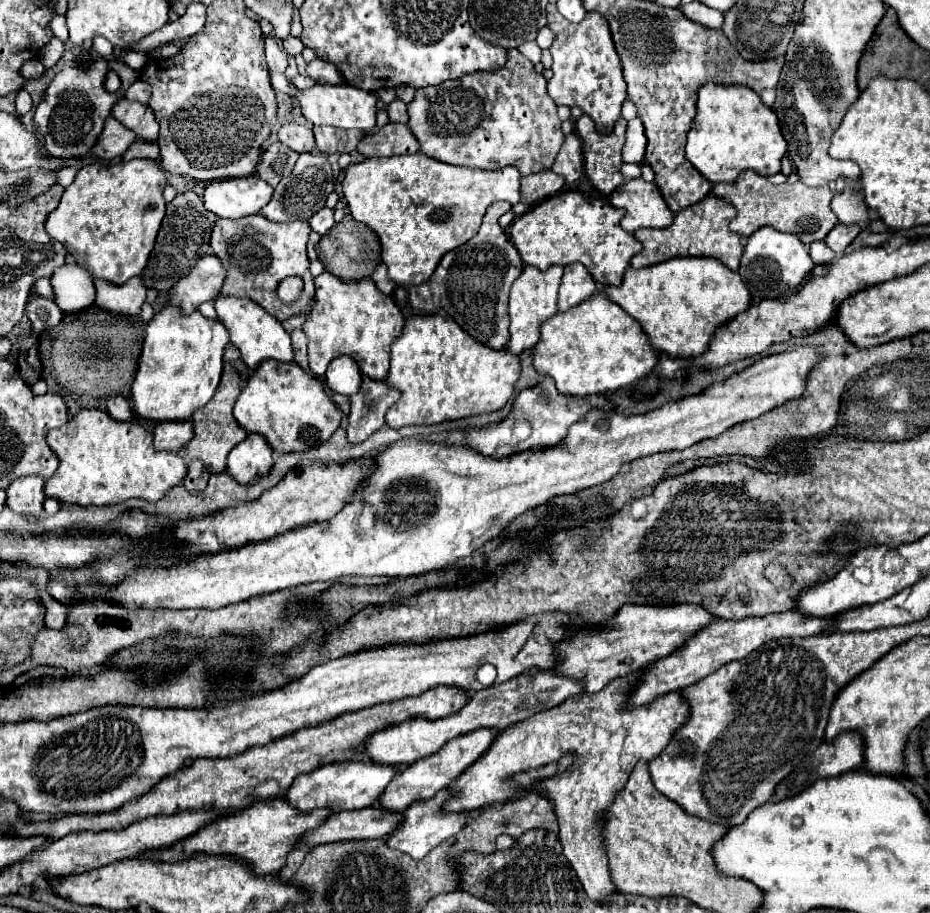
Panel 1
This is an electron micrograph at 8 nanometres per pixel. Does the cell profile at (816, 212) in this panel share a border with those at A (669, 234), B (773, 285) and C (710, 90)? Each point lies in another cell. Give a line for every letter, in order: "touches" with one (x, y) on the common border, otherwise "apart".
A: touches (733, 218)
B: touches (781, 231)
C: touches (739, 174)

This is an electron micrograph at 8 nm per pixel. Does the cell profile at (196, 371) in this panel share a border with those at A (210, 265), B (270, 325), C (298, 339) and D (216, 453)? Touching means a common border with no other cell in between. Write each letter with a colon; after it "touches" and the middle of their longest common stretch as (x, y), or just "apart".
A: touches (180, 311)
B: touches (225, 329)
C: apart
D: touches (212, 395)

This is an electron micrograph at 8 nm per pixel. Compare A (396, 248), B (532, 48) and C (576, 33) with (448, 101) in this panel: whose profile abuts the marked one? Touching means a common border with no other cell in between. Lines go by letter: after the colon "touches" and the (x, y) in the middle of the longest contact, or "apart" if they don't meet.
A: touches (469, 166)
B: touches (525, 56)
C: touches (550, 95)

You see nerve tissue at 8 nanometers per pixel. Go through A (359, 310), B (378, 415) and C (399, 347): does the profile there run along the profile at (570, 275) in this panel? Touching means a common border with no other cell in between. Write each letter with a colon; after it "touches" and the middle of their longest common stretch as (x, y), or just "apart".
A: apart
B: apart
C: apart

